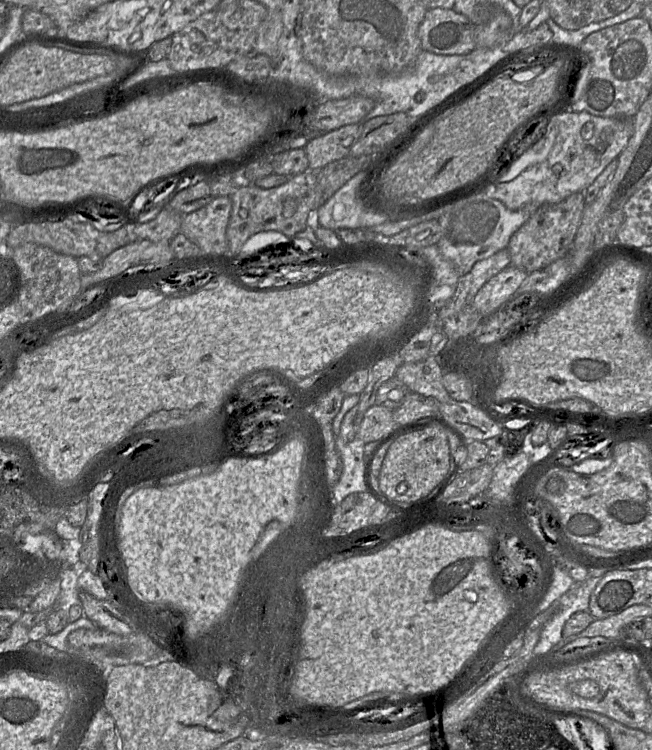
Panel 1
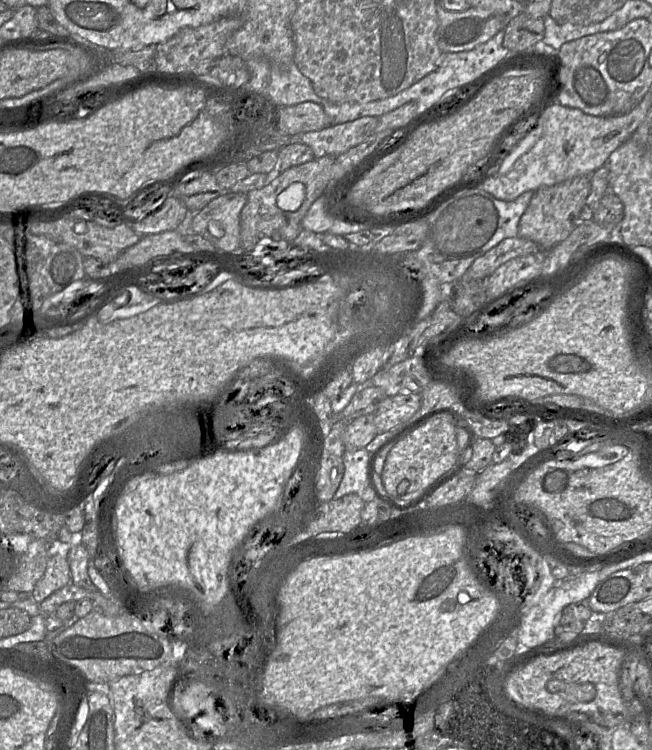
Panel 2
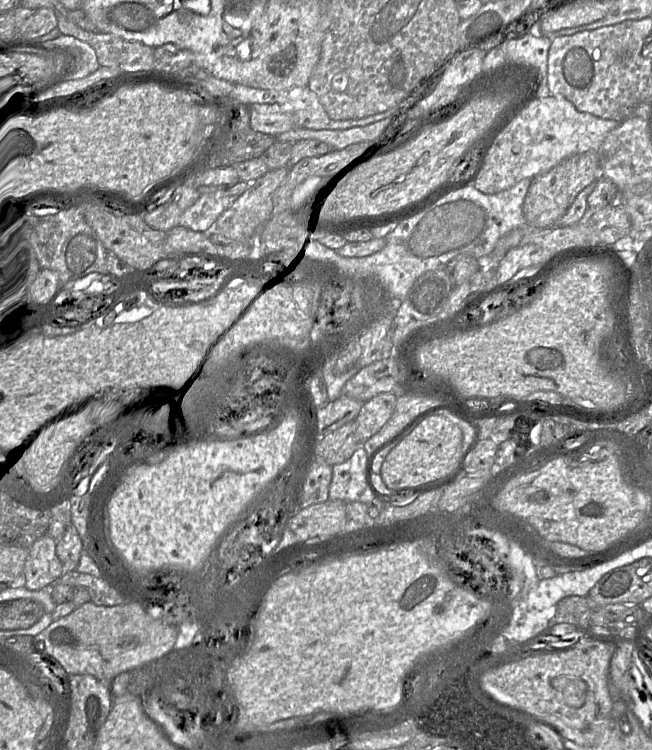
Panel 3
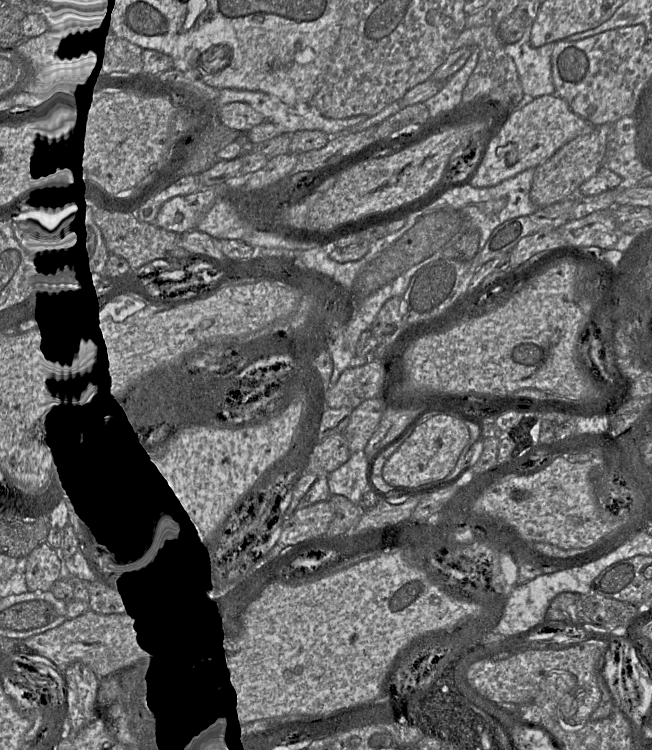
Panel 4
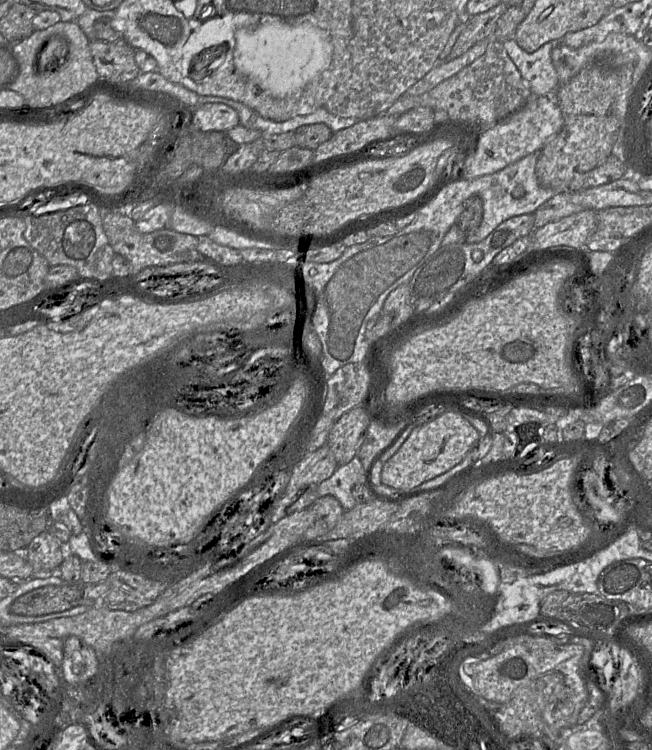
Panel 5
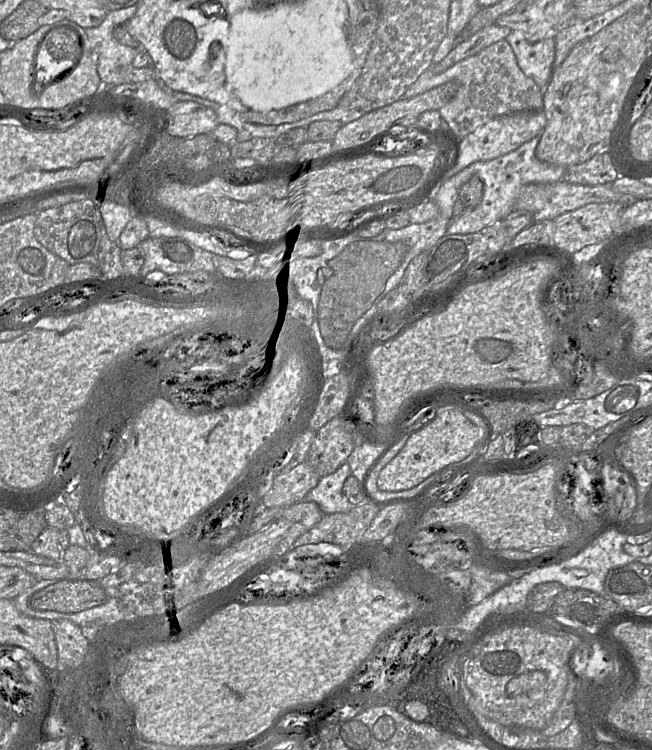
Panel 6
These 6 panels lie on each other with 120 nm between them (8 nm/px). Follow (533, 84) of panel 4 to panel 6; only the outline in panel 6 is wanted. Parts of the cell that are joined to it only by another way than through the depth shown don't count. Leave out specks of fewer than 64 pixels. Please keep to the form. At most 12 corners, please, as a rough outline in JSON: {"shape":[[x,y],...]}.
{"shape":[[522,32],[506,37],[522,72],[541,88],[555,60],[550,35],[528,42]]}

